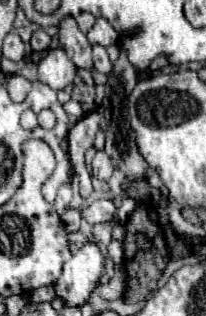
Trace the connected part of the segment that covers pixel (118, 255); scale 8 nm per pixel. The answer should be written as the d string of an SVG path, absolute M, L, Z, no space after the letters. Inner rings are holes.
M112 240L108 245L108 256L116 262L114 272L116 272L116 266L122 266L122 261L124 258L124 245L123 242Z

